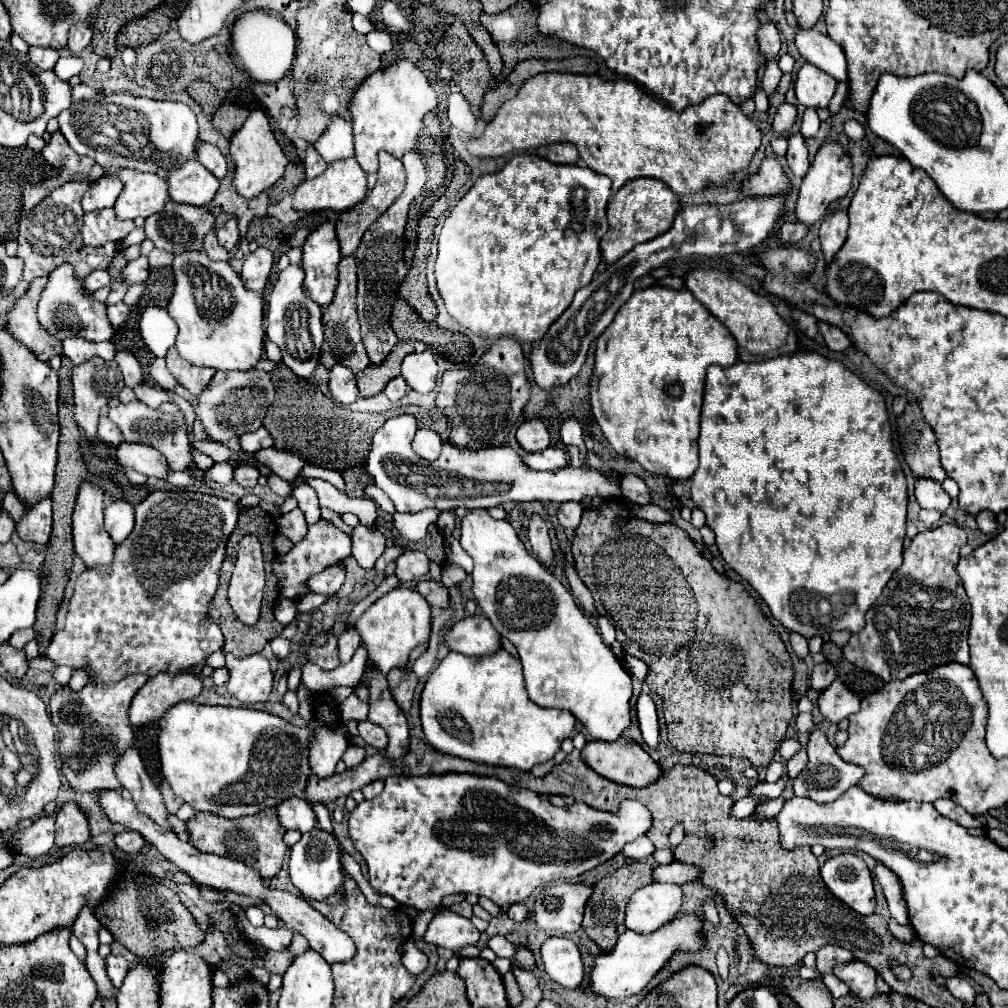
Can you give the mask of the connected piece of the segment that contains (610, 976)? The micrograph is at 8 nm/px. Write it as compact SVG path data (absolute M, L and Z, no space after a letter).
M694 912L678 914L672 922L664 924L660 930L652 934L636 934L632 930L626 930L618 936L614 952L596 958L592 984L588 986L588 992L604 998L626 998L626 996L640 994L676 952L694 954L700 952L704 946L706 946L704 924L702 918Z

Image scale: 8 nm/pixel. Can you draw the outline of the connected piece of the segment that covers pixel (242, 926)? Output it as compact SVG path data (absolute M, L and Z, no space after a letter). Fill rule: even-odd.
M238 910L238 912L234 914L234 918L236 918L236 926L238 926L238 930L240 930L242 934L246 934L248 938L260 940L268 950L286 950L286 948L290 946L292 930L288 930L288 928L274 928L274 930L270 930L270 928L266 928L266 926L254 928L254 926L248 922L244 910Z

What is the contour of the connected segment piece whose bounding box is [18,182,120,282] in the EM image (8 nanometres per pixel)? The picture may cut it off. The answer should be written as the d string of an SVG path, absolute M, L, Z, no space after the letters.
M68 182L56 188L48 198L40 202L40 206L26 210L20 220L20 234L18 234L18 258L24 260L24 280L32 282L38 276L48 276L56 266L64 262L72 262L76 276L82 280L92 270L104 270L120 252L116 242L108 242L100 248L90 248L82 244L82 206L80 200L88 190L88 182Z

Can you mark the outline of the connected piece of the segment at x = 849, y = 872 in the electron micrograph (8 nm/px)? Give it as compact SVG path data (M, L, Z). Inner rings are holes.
M854 854L834 856L822 864L820 874L826 888L854 912L862 916L874 912L872 874L862 858Z

